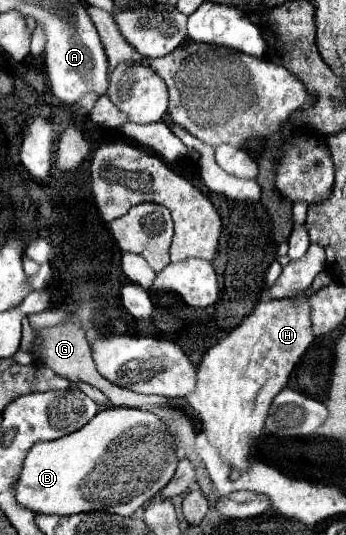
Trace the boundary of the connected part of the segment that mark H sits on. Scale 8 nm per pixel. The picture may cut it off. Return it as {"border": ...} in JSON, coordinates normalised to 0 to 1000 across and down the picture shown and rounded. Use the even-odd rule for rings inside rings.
{"border":[[[873,548],[850,559],[751,563],[659,630],[584,667],[566,727],[538,742],[538,753],[572,772],[595,817],[665,873],[699,877],[728,858],[728,836],[757,809],[786,746],[827,723],[855,675],[902,637],[896,548]]]}

